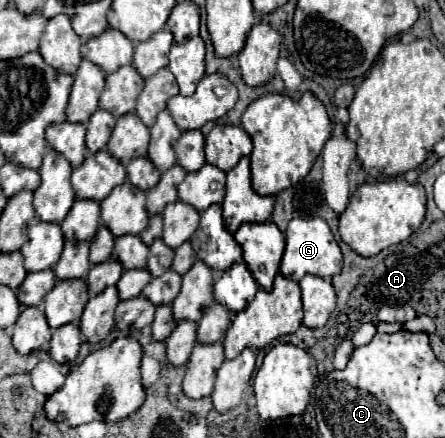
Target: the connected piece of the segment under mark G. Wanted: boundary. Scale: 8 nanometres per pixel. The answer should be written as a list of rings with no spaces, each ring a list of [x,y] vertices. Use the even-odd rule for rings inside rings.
[[[318,216],[290,220],[288,230],[286,230],[286,250],[282,256],[280,272],[286,278],[300,280],[306,274],[332,278],[334,274],[340,274],[340,270],[342,270],[342,252],[340,252],[340,246],[336,242],[330,226],[326,224],[326,220],[318,218]]]

